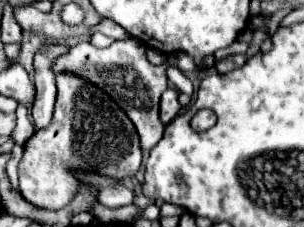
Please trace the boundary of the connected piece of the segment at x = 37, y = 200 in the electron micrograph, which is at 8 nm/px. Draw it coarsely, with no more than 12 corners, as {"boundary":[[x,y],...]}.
{"boundary":[[58,74],[52,124],[24,144],[22,198],[60,210],[74,172],[142,164],[120,106]]}

